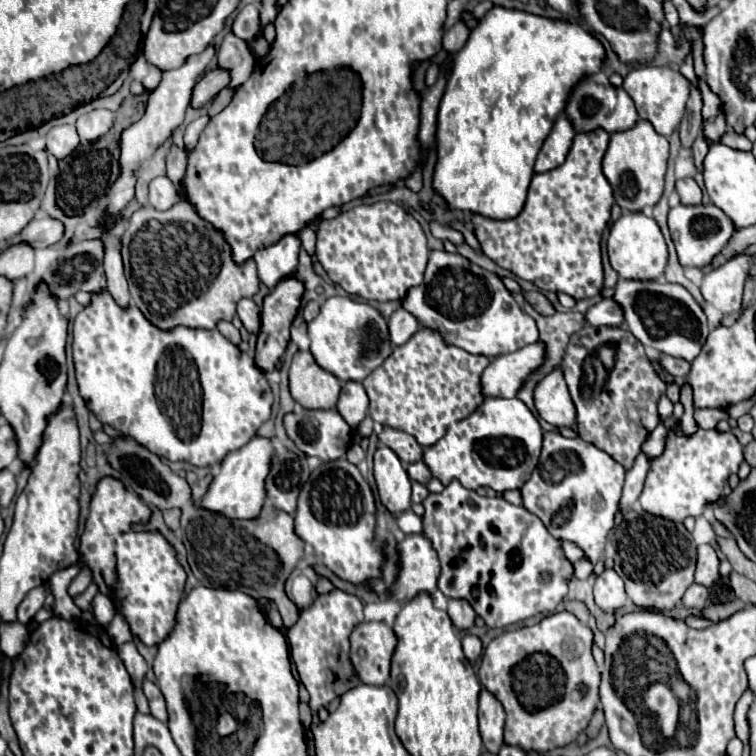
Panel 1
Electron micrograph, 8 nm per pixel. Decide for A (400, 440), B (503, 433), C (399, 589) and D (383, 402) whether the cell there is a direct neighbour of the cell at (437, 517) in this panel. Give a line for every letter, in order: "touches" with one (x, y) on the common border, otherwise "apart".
A: apart
B: touches (461, 484)
C: touches (437, 556)
D: apart

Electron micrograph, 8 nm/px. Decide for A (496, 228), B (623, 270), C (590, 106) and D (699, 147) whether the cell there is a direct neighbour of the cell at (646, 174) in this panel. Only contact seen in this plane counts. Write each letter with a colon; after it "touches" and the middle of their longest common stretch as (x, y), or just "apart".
A: touches (604, 174)
B: touches (634, 212)
C: touches (625, 129)
D: apart

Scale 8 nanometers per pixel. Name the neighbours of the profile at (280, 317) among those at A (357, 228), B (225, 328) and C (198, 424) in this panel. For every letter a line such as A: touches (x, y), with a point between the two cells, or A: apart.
A: apart
B: apart
C: touches (258, 364)

